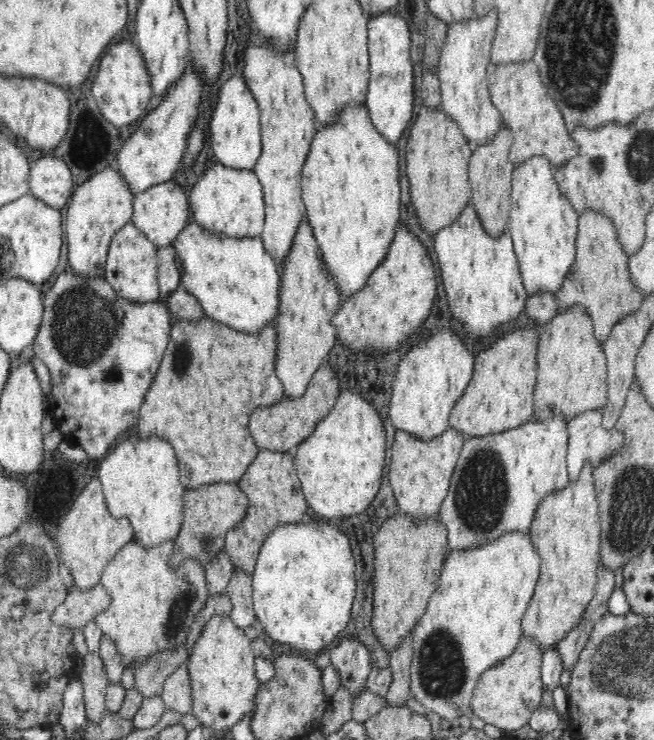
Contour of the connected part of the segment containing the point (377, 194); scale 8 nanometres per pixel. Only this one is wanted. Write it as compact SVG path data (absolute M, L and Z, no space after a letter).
M350 102L350 104L346 104L346 106L338 112L338 117L339 120L336 123L331 123L326 127L317 127L314 140L312 140L312 144L310 144L310 152L308 152L306 162L304 162L304 166L302 166L301 197L307 210L306 219L309 221L313 235L322 249L323 261L325 262L327 270L330 271L332 278L336 281L339 294L343 299L352 296L352 294L356 294L358 290L364 288L366 280L368 280L370 274L380 266L380 262L384 260L386 254L388 254L388 250L390 250L390 246L392 246L394 234L396 234L398 224L400 223L400 186L398 186L400 174L398 174L398 150L372 125L368 109L364 104Z

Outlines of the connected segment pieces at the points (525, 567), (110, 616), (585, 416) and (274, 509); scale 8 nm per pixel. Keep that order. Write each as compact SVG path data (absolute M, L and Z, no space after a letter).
M506 532L478 548L448 552L438 586L429 599L426 612L418 618L412 632L413 656L409 689L426 711L435 712L446 720L467 714L480 674L508 658L518 644L523 634L522 618L534 595L540 568L541 558L529 532Z
M132 538L122 546L122 550L109 562L101 576L101 584L111 596L110 607L96 616L95 622L117 647L121 654L124 668L133 664L138 667L150 654L176 650L178 646L186 643L186 636L191 624L196 620L196 614L205 606L209 596L205 579L205 567L193 558L186 560L176 570L167 565L168 550L173 549L173 541L160 542L158 546L145 548Z
M602 408L586 410L567 422L569 482L578 480L584 467L598 467L621 450L624 435L615 428L604 428L602 413Z
M264 450L258 454L258 458L250 464L246 474L240 478L238 485L249 497L249 506L242 522L238 522L238 526L226 532L224 550L233 562L235 570L253 574L258 553L266 536L277 526L286 523L298 524L304 518L308 505L301 489L294 460L293 452Z

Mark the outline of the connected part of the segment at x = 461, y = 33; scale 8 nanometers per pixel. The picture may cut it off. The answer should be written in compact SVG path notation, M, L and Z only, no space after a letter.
M494 8L482 18L473 15L470 20L448 24L438 58L436 73L441 86L441 110L454 119L473 151L486 142L492 142L494 134L502 126L501 114L491 103L488 86L491 48L497 24L498 11Z

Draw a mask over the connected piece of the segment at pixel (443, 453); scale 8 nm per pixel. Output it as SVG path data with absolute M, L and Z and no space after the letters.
M449 426L440 436L428 442L418 440L415 436L397 429L394 438L389 482L398 508L410 518L417 520L436 516L448 494L450 480L464 446L465 436Z

